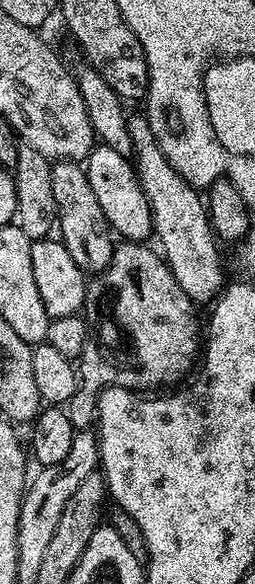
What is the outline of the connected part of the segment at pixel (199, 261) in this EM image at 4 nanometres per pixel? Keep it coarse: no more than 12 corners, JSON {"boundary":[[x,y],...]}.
{"boundary":[[127,118],[154,239],[182,293],[225,286],[201,192],[166,161],[147,118]]}

